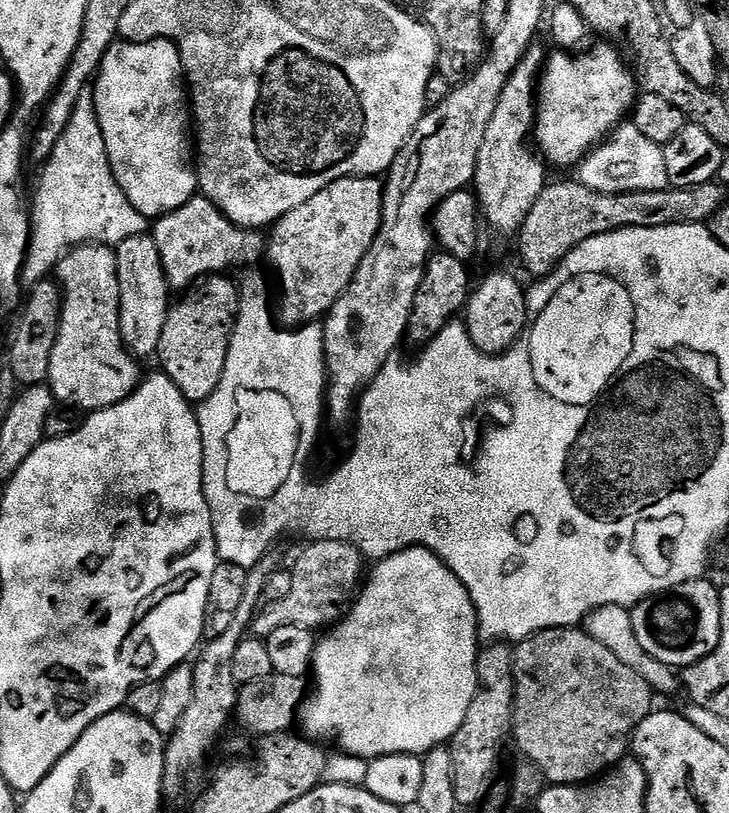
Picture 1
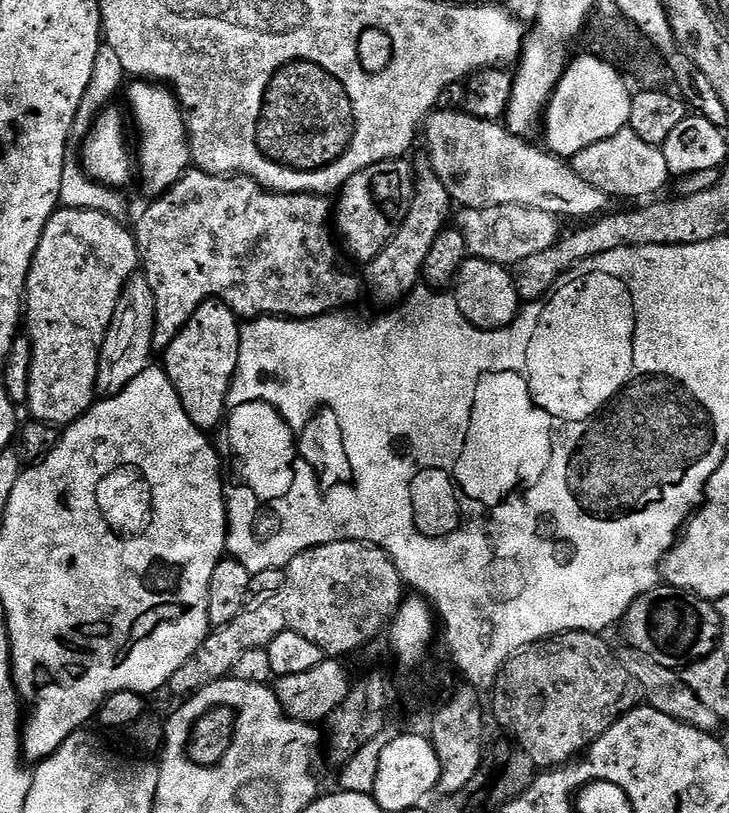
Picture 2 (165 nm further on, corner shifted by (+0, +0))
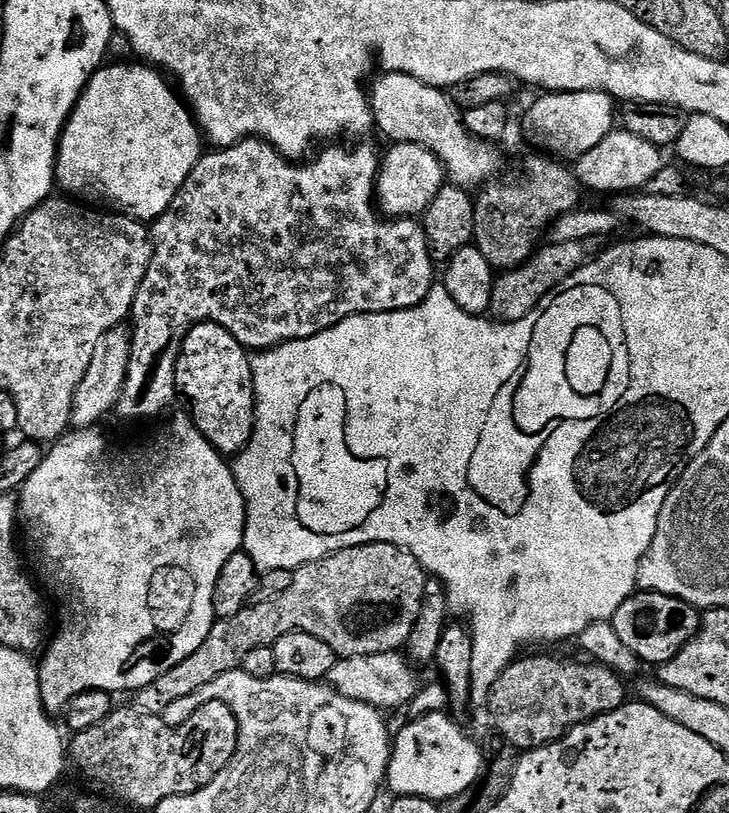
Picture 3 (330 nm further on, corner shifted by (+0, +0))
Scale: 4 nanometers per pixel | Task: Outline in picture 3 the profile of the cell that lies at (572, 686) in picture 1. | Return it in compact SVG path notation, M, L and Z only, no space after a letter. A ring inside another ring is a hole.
M530 656L526 660L517 658L508 665L508 669L493 682L486 705L486 712L492 715L492 724L500 731L505 745L517 750L541 748L560 740L574 726L585 724L588 720L623 706L626 702L625 681L604 664L580 660L559 660L556 656Z

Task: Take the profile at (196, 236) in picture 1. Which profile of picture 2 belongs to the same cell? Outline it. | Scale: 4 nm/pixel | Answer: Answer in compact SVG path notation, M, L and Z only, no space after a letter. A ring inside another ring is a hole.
M189 170L184 173L184 177L179 180L174 187L169 190L169 192L164 193L163 196L153 199L151 202L152 205L145 210L144 213L140 216L140 221L137 224L134 224L134 235L136 238L136 245L138 250L142 253L142 268L148 277L150 282L150 290L154 290L154 302L156 303L156 325L154 326L154 342L152 343L153 349L163 350L170 346L170 342L174 342L174 338L182 329L186 326L186 322L193 316L194 313L198 310L198 306L202 306L206 303L207 300L223 300L225 304L228 304L232 307L233 312L236 313L237 317L240 318L259 318L261 316L279 316L281 318L287 318L290 320L313 320L319 316L326 316L332 313L335 313L337 310L343 309L340 308L343 304L352 304L360 296L360 291L365 291L366 284L363 279L360 280L351 272L348 268L343 268L340 265L340 256L342 257L341 249L338 247L337 237L333 232L334 224L334 204L327 195L324 194L309 194L306 192L273 192L267 188L263 188L260 183L256 180L251 180L248 176L215 176L209 172L201 172L199 170Z

